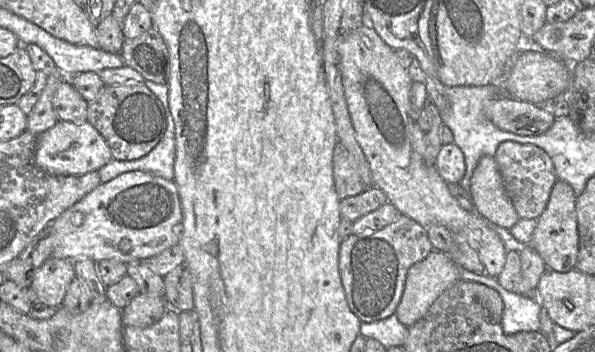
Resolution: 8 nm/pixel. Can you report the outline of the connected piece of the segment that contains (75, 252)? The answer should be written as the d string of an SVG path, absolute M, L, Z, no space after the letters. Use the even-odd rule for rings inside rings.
M130 171L101 183L53 220L51 226L56 243L51 257L75 261L90 258L95 262L116 259L125 264L133 260L154 257L179 243L182 234L183 214L177 186L173 180L143 171Z

